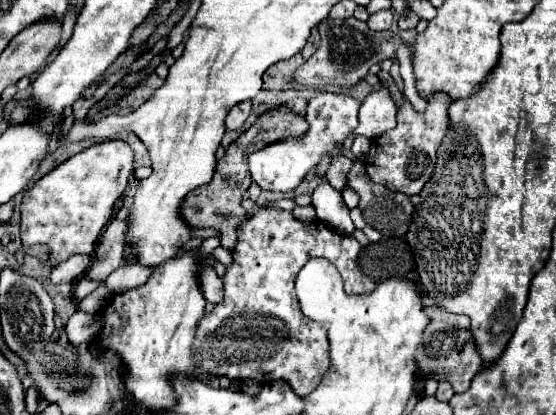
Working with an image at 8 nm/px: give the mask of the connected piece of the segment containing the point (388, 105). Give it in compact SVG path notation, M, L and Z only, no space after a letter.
M382 86L380 90L370 92L362 100L362 106L358 112L358 128L352 134L352 138L358 134L366 138L376 138L394 126L396 126L396 104L388 88Z

